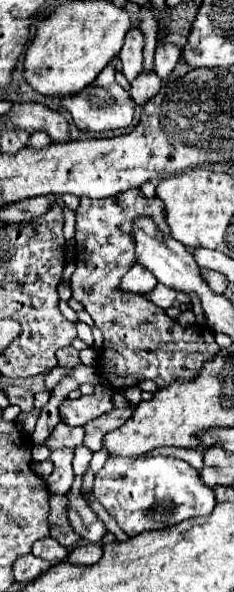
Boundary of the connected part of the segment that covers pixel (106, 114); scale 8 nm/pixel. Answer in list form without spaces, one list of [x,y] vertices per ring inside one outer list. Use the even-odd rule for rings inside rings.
[[[109,63],[97,77],[97,81],[93,81],[87,89],[83,89],[83,93],[75,95],[75,97],[67,97],[61,101],[63,107],[71,113],[75,125],[81,131],[115,131],[115,129],[127,129],[133,121],[135,115],[135,101],[131,99],[131,95],[115,81],[115,67]]]

